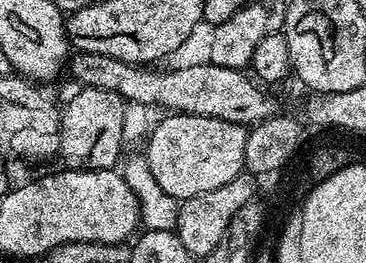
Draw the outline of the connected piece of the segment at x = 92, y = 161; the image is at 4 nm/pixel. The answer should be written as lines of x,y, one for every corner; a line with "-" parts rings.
81,88
74,99
66,102
60,119
59,156
70,169
116,169
120,149
125,148
123,117
126,102
119,93

